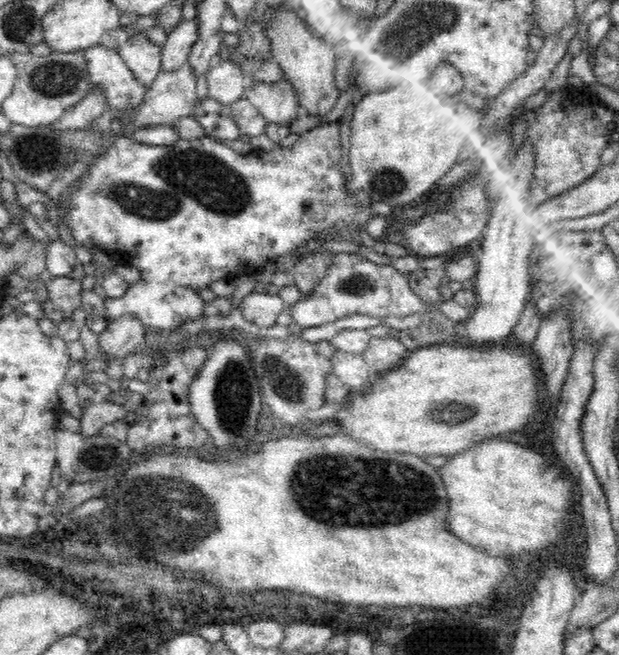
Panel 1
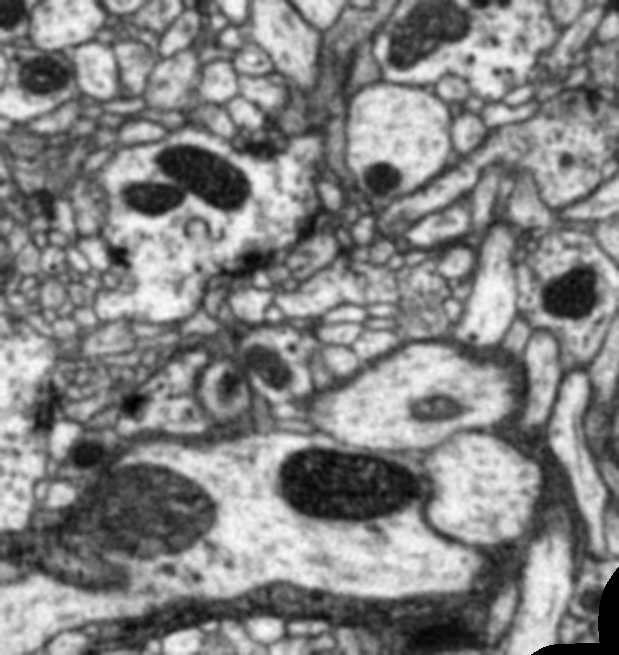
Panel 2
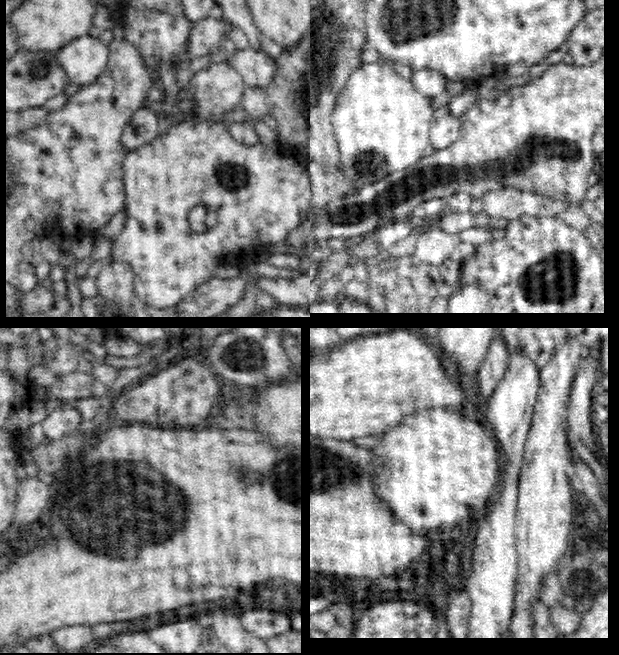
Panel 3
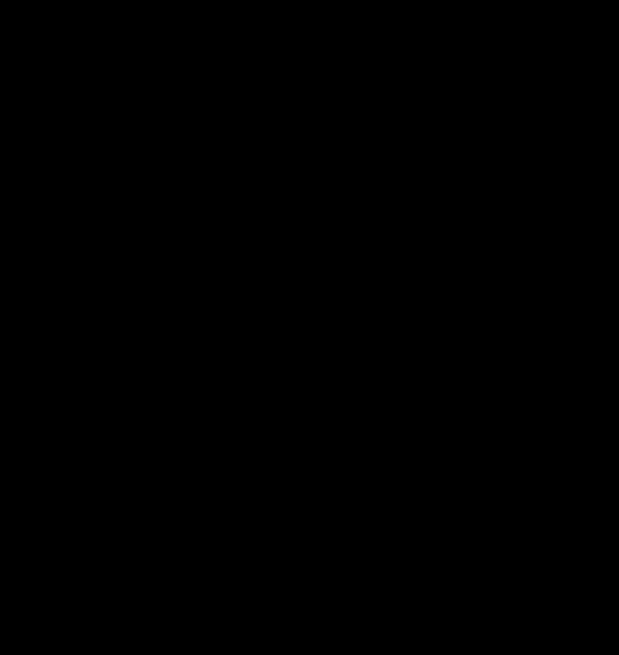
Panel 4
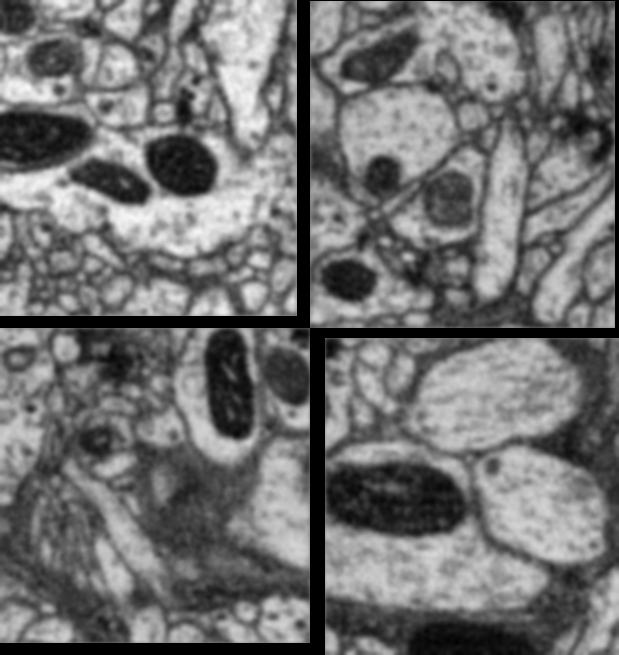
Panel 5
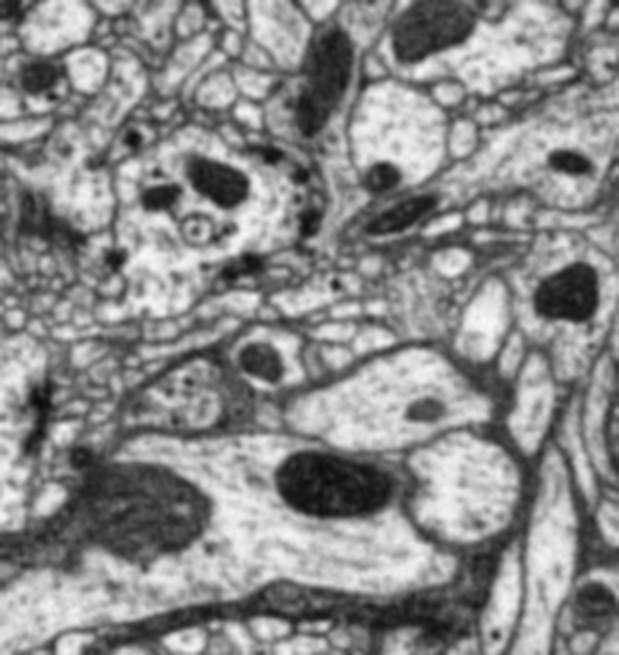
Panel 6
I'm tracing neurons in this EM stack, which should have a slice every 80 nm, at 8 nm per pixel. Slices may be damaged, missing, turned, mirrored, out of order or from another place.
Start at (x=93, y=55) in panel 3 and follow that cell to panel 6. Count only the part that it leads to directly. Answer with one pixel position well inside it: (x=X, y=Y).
(x=88, y=67)

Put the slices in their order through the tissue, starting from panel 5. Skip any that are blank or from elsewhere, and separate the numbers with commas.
5, 1, 2, 6, 3

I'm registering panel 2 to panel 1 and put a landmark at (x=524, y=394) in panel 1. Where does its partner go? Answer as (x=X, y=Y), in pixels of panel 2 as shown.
(x=518, y=388)

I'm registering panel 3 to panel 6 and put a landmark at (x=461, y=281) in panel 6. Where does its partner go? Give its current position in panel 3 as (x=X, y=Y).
(x=446, y=266)

